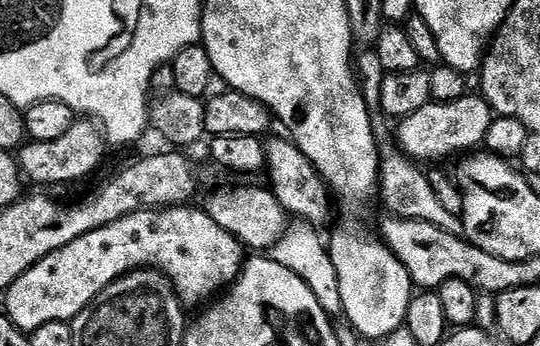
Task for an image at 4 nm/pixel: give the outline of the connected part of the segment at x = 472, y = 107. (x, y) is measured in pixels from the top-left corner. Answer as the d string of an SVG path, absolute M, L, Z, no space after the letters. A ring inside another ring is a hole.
M469 94L458 98L458 102L431 103L422 106L405 120L399 121L395 137L404 156L412 162L418 160L444 160L455 152L467 153L484 144L486 134L494 119L492 107L484 101L483 95Z

